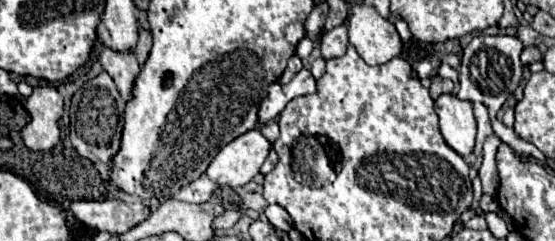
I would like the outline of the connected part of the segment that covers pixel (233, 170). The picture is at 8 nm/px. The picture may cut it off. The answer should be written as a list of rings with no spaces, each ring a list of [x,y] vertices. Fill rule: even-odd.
[[[252,129],[222,147],[208,165],[206,175],[218,185],[228,185],[232,189],[242,187],[260,173],[260,165],[268,157],[268,151],[268,139],[260,129]]]

